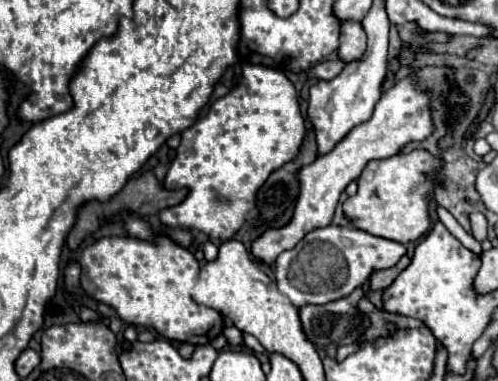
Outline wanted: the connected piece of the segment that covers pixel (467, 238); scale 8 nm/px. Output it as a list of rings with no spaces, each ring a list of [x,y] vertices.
[[[437,206],[437,214],[440,222],[455,236],[466,248],[469,248],[475,254],[482,253],[481,244],[457,222],[457,220],[445,208]]]

